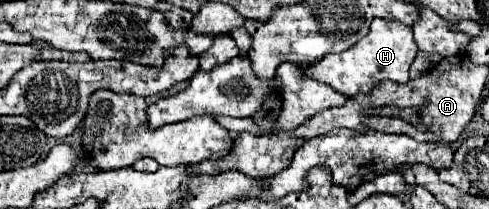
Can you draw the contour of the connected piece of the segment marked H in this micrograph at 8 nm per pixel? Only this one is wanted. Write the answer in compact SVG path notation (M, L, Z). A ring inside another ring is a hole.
M373 19L371 29L367 37L363 37L359 43L355 43L351 49L335 55L323 57L319 63L305 69L305 75L331 85L339 93L353 97L359 93L369 93L375 83L383 79L391 79L395 83L407 83L409 81L409 65L413 63L417 55L417 45L413 41L413 31L409 25L403 25L399 21L387 21L387 19Z

